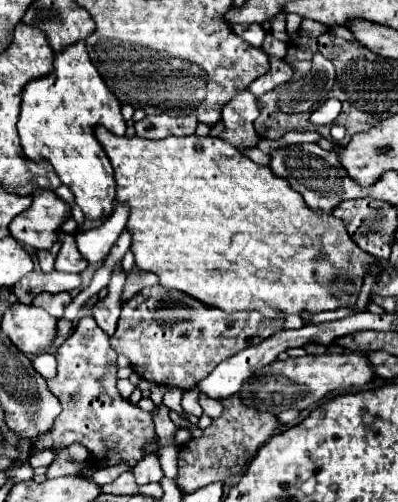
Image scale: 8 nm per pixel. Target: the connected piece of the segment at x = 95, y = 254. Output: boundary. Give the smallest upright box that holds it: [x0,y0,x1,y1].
[76,205,128,265]

